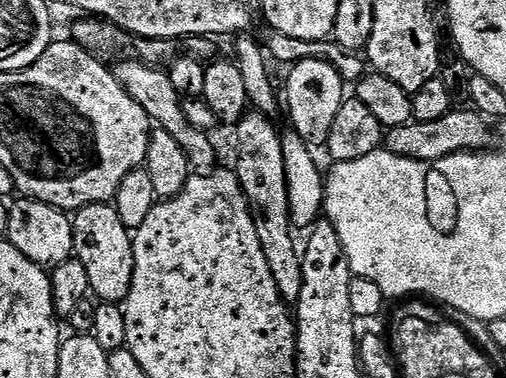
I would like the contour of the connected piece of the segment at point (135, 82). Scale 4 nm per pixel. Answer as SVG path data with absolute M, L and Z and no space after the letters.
M138 58L123 60L119 65L114 65L113 71L115 77L125 86L125 90L149 114L149 118L162 131L173 134L181 146L181 150L187 155L187 160L191 163L192 169L211 170L216 167L215 161L215 144L210 140L208 133L202 128L193 126L189 118L185 118L185 110L181 103L181 98L177 90L173 90L173 82L169 82L166 71L162 67L152 66Z

